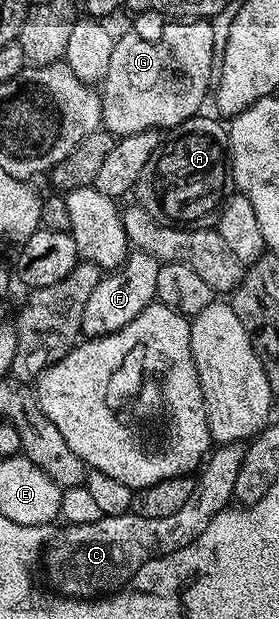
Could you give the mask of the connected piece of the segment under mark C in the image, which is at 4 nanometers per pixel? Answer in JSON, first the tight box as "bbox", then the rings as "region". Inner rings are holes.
{"bbox":[43,442,244,600],"region":[[[238,442],[212,449],[209,461],[195,478],[193,496],[189,496],[188,502],[178,512],[173,512],[173,516],[148,520],[146,516],[128,512],[121,516],[103,516],[91,524],[68,525],[59,540],[52,541],[54,548],[48,554],[46,551],[43,558],[43,566],[45,564],[56,586],[54,589],[60,595],[86,600],[110,596],[122,590],[137,568],[149,564],[149,560],[177,552],[185,548],[185,544],[193,544],[193,540],[197,540],[214,518],[232,503],[244,455],[244,447]]]}

